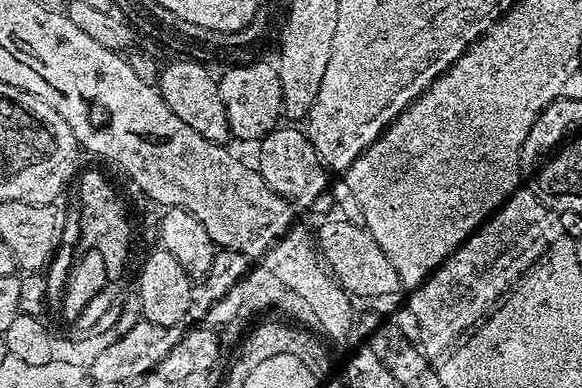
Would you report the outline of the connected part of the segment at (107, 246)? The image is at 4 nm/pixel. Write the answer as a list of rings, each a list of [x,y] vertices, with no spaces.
[[[87,169],[78,174],[79,181],[79,237],[86,248],[98,251],[105,263],[108,282],[115,283],[123,277],[127,260],[131,257],[131,221],[119,193],[107,182],[103,173]]]

